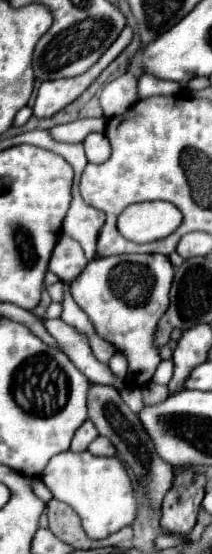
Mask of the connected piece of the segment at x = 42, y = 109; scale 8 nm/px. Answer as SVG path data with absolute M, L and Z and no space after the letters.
M118 35L118 39L112 43L112 47L84 75L78 75L72 79L44 81L38 87L38 95L36 95L36 103L34 103L34 115L36 117L52 117L54 113L58 113L66 105L70 105L84 91L84 85L90 85L102 73L102 69L108 67L124 51L124 47L126 45L120 43L120 35Z

